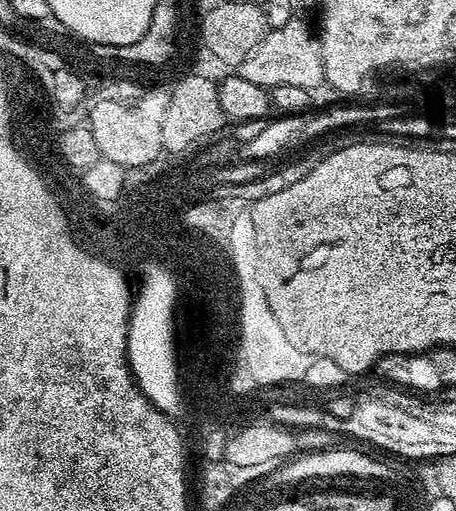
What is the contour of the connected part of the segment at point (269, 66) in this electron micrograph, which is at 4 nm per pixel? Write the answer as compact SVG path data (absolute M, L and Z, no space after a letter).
M299 16L291 18L289 24L276 30L268 29L261 44L257 44L257 48L253 48L253 52L249 52L245 60L241 60L237 73L252 84L261 84L268 88L277 84L293 84L296 88L314 91L315 86L322 87L325 79L319 44L313 30L311 34L310 28L302 22L301 18Z

